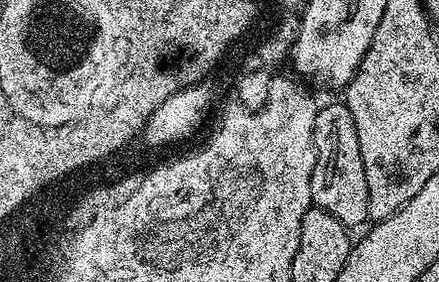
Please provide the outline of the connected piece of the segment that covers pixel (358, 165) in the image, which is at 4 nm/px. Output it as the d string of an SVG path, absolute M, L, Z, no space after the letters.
M341 100L331 105L323 104L316 115L314 128L316 143L316 167L312 167L312 202L317 208L328 211L332 219L340 219L347 227L365 226L370 221L368 215L368 179L364 179L364 159L360 155L360 139L356 139L356 123L352 123L352 111Z

